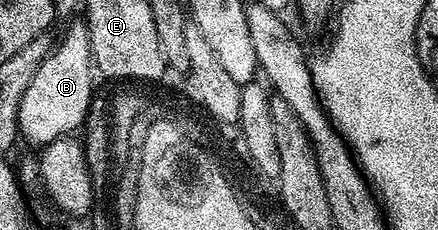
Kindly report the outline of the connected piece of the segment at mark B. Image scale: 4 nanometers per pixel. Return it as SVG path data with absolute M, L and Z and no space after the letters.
M79 23L65 30L62 44L59 43L46 58L46 62L38 66L34 82L30 82L30 86L26 86L26 94L22 94L17 114L19 135L37 146L61 140L63 136L72 136L75 128L76 131L83 129L84 120L88 117L88 107L94 95L94 61L88 25Z

